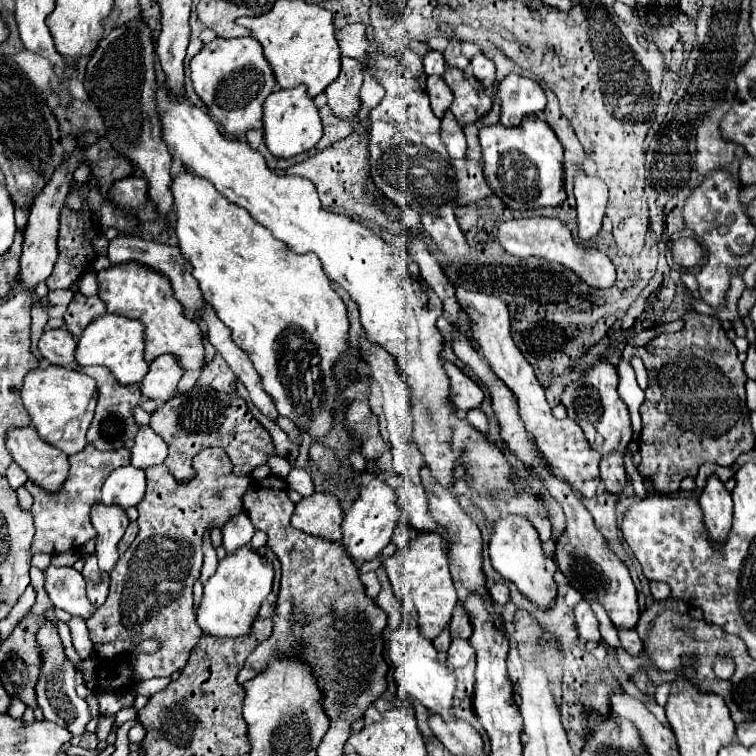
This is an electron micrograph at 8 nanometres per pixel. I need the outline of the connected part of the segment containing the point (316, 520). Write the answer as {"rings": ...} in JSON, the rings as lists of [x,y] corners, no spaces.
{"rings":[[[313,494],[303,498],[291,518],[293,528],[329,540],[339,542],[339,524],[343,520],[343,510],[339,500],[331,494]]]}

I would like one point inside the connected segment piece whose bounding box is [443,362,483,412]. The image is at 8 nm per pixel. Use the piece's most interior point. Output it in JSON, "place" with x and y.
{"place":[465,394]}

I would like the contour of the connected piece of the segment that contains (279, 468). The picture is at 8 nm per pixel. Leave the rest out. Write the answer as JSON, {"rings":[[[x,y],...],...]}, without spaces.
{"rings":[[[269,456],[269,462],[267,462],[267,466],[271,468],[271,472],[275,474],[275,476],[279,476],[279,478],[287,478],[287,474],[289,474],[289,470],[291,470],[291,464],[285,460],[285,458],[281,458],[281,456]]]}

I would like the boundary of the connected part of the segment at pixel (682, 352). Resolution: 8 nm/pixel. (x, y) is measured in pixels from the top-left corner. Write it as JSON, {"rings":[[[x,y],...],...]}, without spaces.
{"rings":[[[691,310],[683,316],[683,322],[685,326],[679,332],[659,334],[641,348],[627,344],[623,350],[625,360],[639,356],[649,374],[649,386],[645,390],[645,402],[641,406],[643,432],[639,442],[639,474],[649,480],[653,490],[659,494],[677,492],[681,480],[685,476],[695,478],[699,466],[705,462],[727,468],[739,458],[739,454],[755,448],[755,436],[751,432],[749,410],[745,404],[747,374],[743,370],[743,362],[737,358],[735,344],[727,338],[727,332],[717,318],[703,316]]]}

